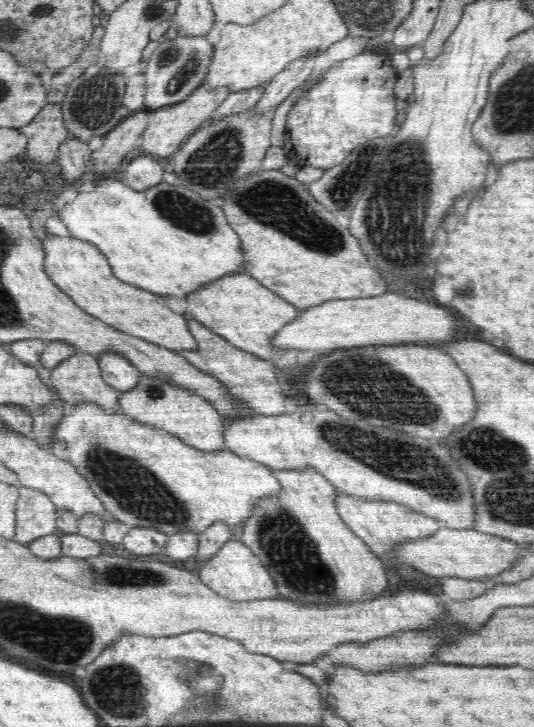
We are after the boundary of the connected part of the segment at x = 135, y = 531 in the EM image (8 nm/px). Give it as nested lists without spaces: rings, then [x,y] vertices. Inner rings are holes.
[[[131,527],[124,537],[122,545],[126,549],[127,556],[148,556],[160,554],[164,551],[168,541],[168,535],[154,528]]]

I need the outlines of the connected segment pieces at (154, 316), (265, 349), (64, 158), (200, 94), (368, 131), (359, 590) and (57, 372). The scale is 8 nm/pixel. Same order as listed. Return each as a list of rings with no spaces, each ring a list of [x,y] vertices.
[[[39,234],[41,243],[45,248],[45,261],[43,268],[45,273],[56,283],[62,292],[65,292],[82,310],[99,318],[120,332],[132,335],[138,339],[146,340],[171,351],[197,350],[197,343],[190,334],[187,320],[184,315],[176,313],[165,303],[160,295],[148,292],[140,287],[118,280],[113,270],[102,254],[102,251],[91,242],[74,237],[60,237],[52,234]]]
[[[234,273],[221,279],[209,282],[197,288],[197,291],[186,295],[184,302],[188,305],[188,312],[212,332],[222,336],[236,348],[264,359],[277,368],[287,368],[290,374],[304,373],[312,366],[311,363],[300,363],[298,353],[302,350],[290,348],[278,350],[273,347],[272,336],[284,326],[294,320],[299,310],[287,300],[280,298],[269,288],[262,286],[248,273]]]
[[[70,137],[61,144],[59,152],[62,180],[66,183],[72,183],[82,176],[91,163],[93,153],[88,143]]]
[[[206,84],[196,88],[184,102],[170,105],[158,110],[151,111],[148,125],[144,135],[141,137],[142,150],[144,154],[154,156],[170,156],[175,153],[194,132],[201,129],[203,124],[213,115],[213,112],[231,94],[228,88],[207,89]]]
[[[364,50],[350,60],[336,62],[332,68],[328,68],[324,78],[318,84],[314,84],[288,111],[284,130],[287,158],[300,168],[313,166],[326,170],[344,162],[361,144],[382,137],[391,137],[398,128],[395,105],[397,97],[394,94],[396,80],[397,73],[392,66],[391,56],[386,52],[374,53]]]
[[[312,467],[273,470],[273,473],[280,482],[281,491],[259,500],[237,538],[260,558],[274,578],[280,596],[306,604],[320,602],[322,606],[334,606],[334,603],[370,602],[370,599],[384,594],[389,583],[385,564],[340,518],[335,507],[338,492],[334,485]]]
[[[78,352],[76,355],[63,360],[50,371],[50,386],[54,387],[62,400],[71,402],[71,404],[93,402],[107,413],[120,413],[119,396],[116,389],[112,388],[101,375],[101,369],[98,361],[88,353]]]

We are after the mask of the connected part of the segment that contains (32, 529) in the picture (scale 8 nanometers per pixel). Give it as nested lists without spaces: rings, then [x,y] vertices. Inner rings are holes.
[[[21,485],[16,503],[14,540],[27,546],[36,538],[58,533],[56,511],[48,495]]]

